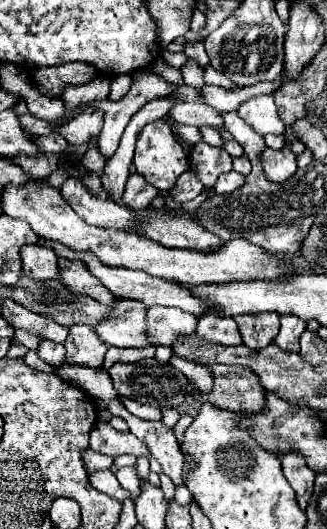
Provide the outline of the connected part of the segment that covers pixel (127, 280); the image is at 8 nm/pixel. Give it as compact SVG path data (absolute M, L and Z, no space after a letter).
M48 243L52 249L56 249L56 253L60 255L60 257L70 257L70 259L78 259L78 261L84 261L88 267L90 267L90 271L92 271L92 275L96 275L114 295L118 295L118 297L130 297L130 299L140 299L140 301L144 301L148 307L152 307L152 305L166 305L166 307L180 307L182 311L186 311L186 313L192 313L192 315L204 315L204 311L206 311L206 303L202 303L202 301L198 301L198 299L194 299L192 295L190 295L190 291L186 291L184 287L180 287L180 285L176 285L176 283L172 283L172 281L166 281L166 279L158 279L158 277L152 277L152 275L146 275L144 271L132 271L132 269L122 269L122 267L106 267L106 265L102 265L94 255L82 255L82 253L76 253L76 251L70 251L68 247L62 247L62 245L58 245L58 243Z

